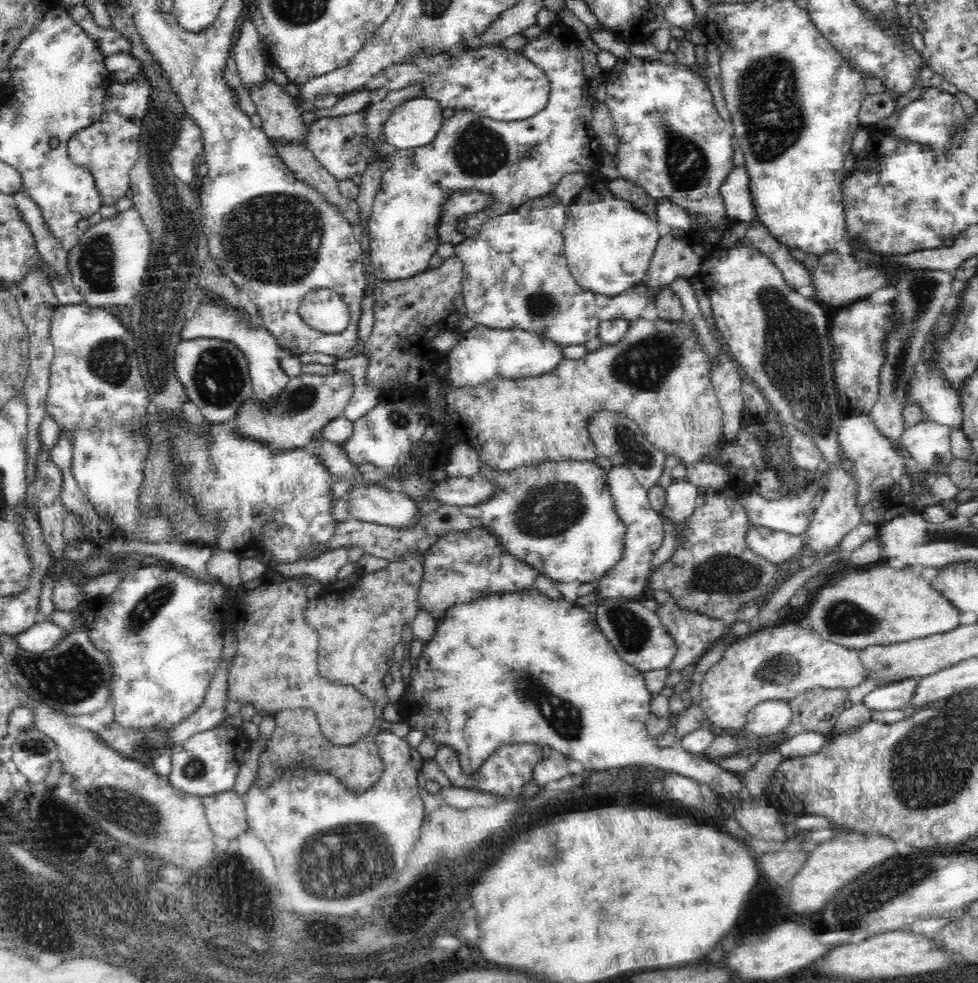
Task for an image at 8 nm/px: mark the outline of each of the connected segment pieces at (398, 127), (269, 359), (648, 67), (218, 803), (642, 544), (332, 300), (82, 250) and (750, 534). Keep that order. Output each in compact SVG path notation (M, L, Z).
M428 97L402 102L390 113L383 128L387 144L399 150L430 144L445 121L443 108Z
M204 302L196 308L192 320L186 320L181 328L181 340L194 340L194 338L219 338L233 342L246 355L249 362L249 373L253 384L253 398L260 400L261 404L270 404L276 400L282 390L286 388L290 377L282 370L279 358L281 349L276 337L264 326L258 326L248 320L246 312L228 312L218 304Z
M632 56L624 62L623 70L614 74L611 70L605 72L606 81L603 88L606 93L605 103L611 112L611 118L614 119L614 127L616 127L616 135L619 138L619 148L616 156L617 168L620 173L620 178L640 185L643 190L648 192L648 197L656 200L667 199L674 204L689 210L690 214L698 214L698 224L702 227L704 232L705 242L718 245L719 241L723 238L726 228L729 227L730 218L726 215L726 207L722 201L722 194L720 192L721 184L728 178L730 172L734 170L734 129L731 123L726 123L720 117L716 106L714 105L714 98L710 93L710 88L698 75L694 75L689 69L690 66L684 66L682 63L674 62L674 64L664 64L659 60L647 60L646 58L638 58Z
M235 789L202 798L206 819L217 838L234 840L247 828L247 816L242 797Z
M612 466L607 471L607 481L614 499L614 510L618 518L626 525L622 536L622 558L606 576L595 581L595 590L599 594L598 601L604 602L608 598L626 598L634 601L632 596L647 595L647 580L652 572L652 558L654 552L660 548L663 540L663 519L660 513L650 506L647 490L637 481L633 472L625 466Z
M330 288L308 292L298 307L302 320L318 332L335 335L350 323L350 311L342 297Z
M135 207L100 219L83 232L76 246L67 253L68 283L81 292L84 304L94 308L134 306L147 273L150 240L148 227Z
M748 522L748 532L746 532L748 547L775 565L804 552L803 539L804 537L782 530L770 530L765 526L753 526Z

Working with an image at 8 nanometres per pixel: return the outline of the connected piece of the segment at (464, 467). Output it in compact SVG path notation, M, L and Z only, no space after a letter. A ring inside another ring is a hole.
M468 442L454 444L448 453L446 472L448 477L472 478L481 466L478 451Z

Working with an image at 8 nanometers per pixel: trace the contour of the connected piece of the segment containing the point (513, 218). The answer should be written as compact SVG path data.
M549 195L536 198L532 201L527 201L525 204L519 206L515 210L507 214L495 216L490 220L486 220L482 224L475 236L466 237L460 244L453 245L455 255L462 259L463 262L463 280L462 280L462 298L465 304L466 314L468 318L472 318L476 324L481 324L486 328L522 328L528 332L541 333L548 340L557 341L561 346L572 346L572 344L586 344L597 336L597 332L601 322L605 320L626 319L628 321L636 320L642 316L642 310L648 306L648 287L644 283L638 283L632 288L621 292L616 296L604 296L589 290L584 290L571 276L569 264L565 257L563 229L566 224L566 210L567 207L562 204L558 196Z

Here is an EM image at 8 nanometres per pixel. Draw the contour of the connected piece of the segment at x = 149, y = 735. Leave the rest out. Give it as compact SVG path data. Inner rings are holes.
M115 720L107 731L96 733L98 739L106 741L106 745L119 752L122 757L136 760L142 765L152 767L152 757L165 752L174 754L174 746L167 746L167 734L173 728L130 728L120 726Z

